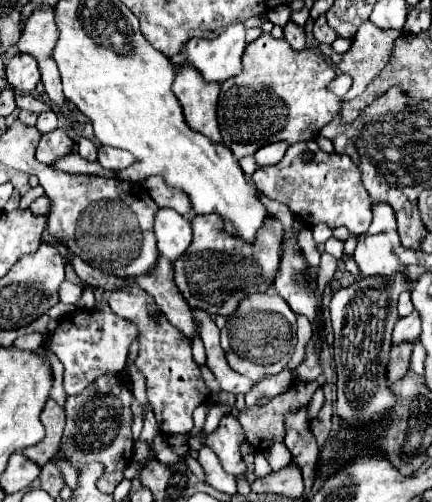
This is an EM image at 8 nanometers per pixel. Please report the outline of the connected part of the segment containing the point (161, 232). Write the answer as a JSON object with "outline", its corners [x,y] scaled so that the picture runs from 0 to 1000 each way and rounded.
{"outline":[[[368,416],[359,428],[359,472],[368,504],[405,520],[442,488],[442,444],[400,416]]]}

